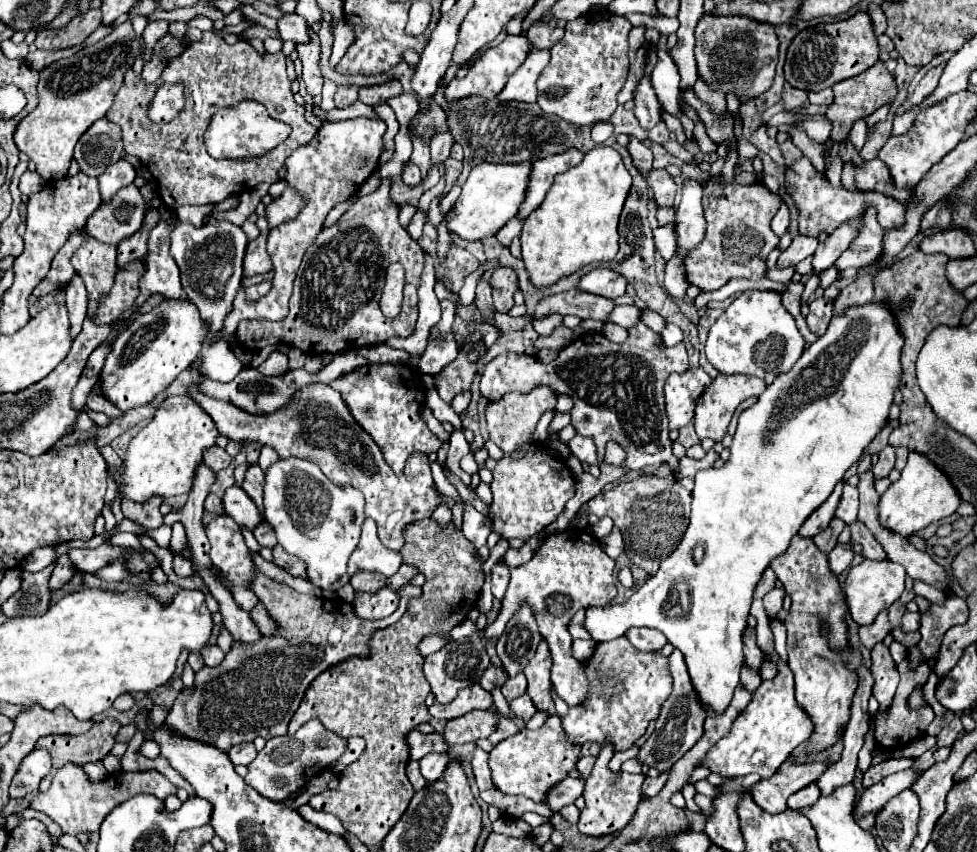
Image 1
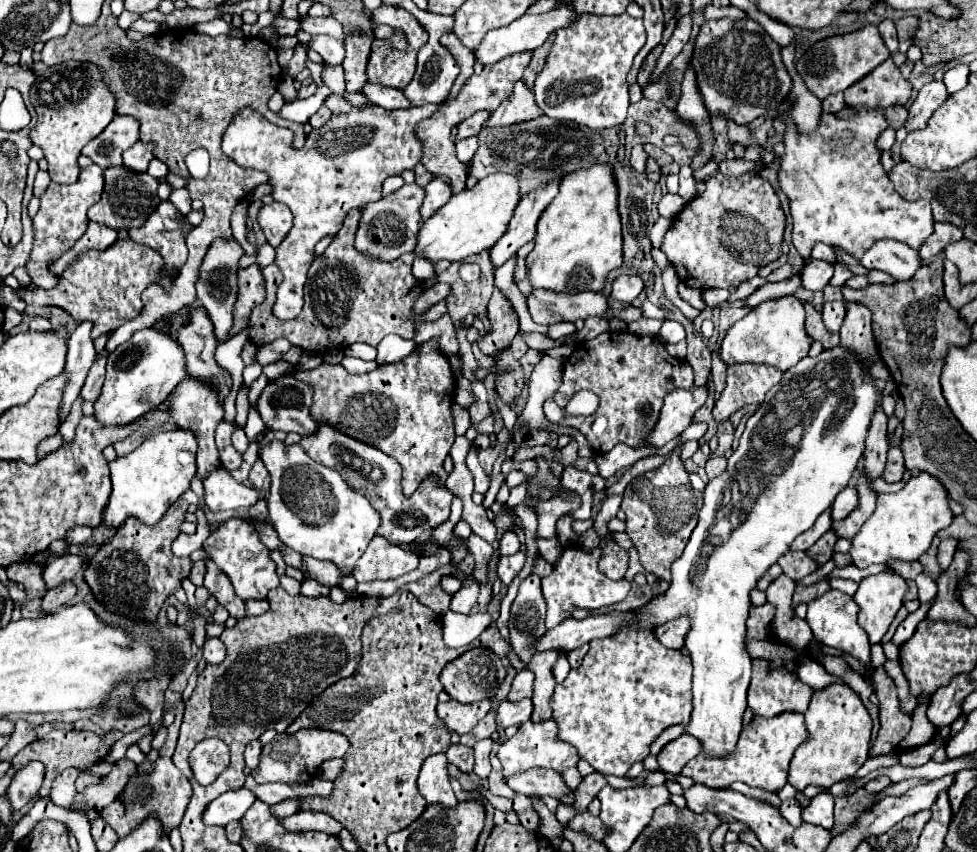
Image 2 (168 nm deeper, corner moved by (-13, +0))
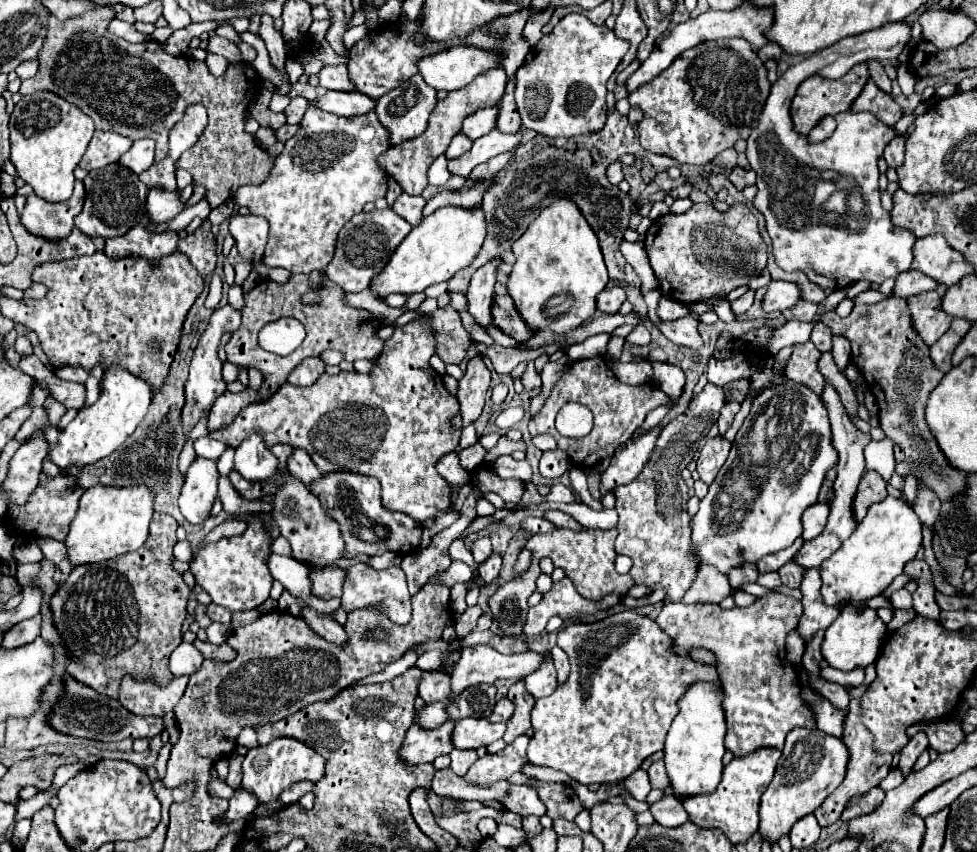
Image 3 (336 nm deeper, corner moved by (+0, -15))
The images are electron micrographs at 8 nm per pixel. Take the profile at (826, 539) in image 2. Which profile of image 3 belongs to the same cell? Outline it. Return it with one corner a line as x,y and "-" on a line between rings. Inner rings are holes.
788,562
778,570
782,584
788,588
798,588
798,584
802,582
802,572
804,570
798,568
798,564
794,564
794,562

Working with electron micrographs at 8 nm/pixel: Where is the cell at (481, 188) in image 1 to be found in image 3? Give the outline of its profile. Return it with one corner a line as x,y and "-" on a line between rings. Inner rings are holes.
440,208
412,228
406,240
402,240
402,244
394,250
394,256
390,256
388,264
376,276
372,276
370,292
378,298
386,298
388,294
410,296
424,292
436,282
446,282
476,258
484,238
486,222
482,208
474,212
464,208

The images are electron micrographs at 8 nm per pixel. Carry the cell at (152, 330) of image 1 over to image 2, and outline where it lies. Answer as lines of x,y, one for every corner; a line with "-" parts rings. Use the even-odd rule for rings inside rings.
145,327
137,331
129,341
119,345
115,351
107,357
107,379
101,391
101,397
95,401
95,417
105,425
127,425
143,417
143,413
155,409
155,405
163,403
169,393
187,379
187,361
185,361
185,349
181,343
173,337
171,331
161,331
157,327

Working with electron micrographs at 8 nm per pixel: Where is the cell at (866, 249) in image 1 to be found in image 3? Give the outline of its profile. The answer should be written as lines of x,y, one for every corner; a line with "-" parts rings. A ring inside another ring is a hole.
902,272
902,276
896,278
894,296
910,298
910,296
916,296
920,292
936,290
936,286
938,286
936,280
930,280
928,276
922,276
920,272

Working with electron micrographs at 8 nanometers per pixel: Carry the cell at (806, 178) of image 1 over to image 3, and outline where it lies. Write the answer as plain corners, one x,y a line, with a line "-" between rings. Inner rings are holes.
896,22
884,24
876,30
844,38
834,46
804,58
802,62
790,66
782,78
772,86
766,106
760,116
758,128
748,138
746,158
750,168
756,172
756,188
758,194
754,198
754,208
764,216
766,230
772,238
772,248
776,256
776,264
786,270
794,272
800,270
808,276
810,282
818,284
822,290
840,290
848,288
856,280
870,280
880,284
886,278
896,278
898,274
906,272
912,264
912,246
916,236
906,232
904,228
896,228
890,220
890,214
880,206
880,190
878,190
878,158
882,156
886,144
898,136
892,126
886,126
870,112
844,112
838,114
838,126
834,134
818,144
810,144
806,138
794,132
790,120
790,102
796,94
796,88
810,76
824,76
824,78
842,78
852,66
866,62
866,60
896,60
900,52
906,48
910,40
910,24
-
832,192
840,192
842,196
842,212
830,212
826,208
826,200

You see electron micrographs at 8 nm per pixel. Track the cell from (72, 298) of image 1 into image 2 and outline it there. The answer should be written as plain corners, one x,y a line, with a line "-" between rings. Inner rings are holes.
83,321
77,325
77,329
73,331
73,335
69,339
69,353
67,353
67,369
65,371
71,373
71,385
67,385
67,393
63,395
63,421
69,413
71,403
79,395
79,391
85,383
85,377
87,377
87,373
97,357
91,329
93,329
93,323

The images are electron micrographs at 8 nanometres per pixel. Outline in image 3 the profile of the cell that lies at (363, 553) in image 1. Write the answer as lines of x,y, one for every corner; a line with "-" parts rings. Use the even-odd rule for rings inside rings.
356,562
350,566
346,584
344,584
344,594
342,594
342,608
346,612
354,612
360,608
372,608
376,606
380,612
384,612
392,622
396,624
406,624
410,620
412,608
410,608
410,592
406,586
406,576
402,568
392,566
388,570
372,570
364,562

